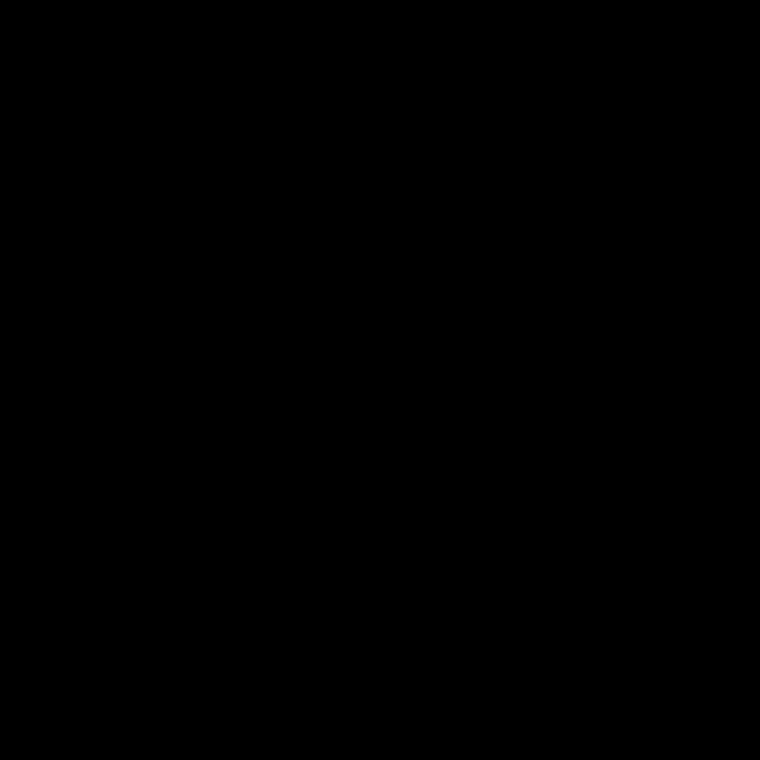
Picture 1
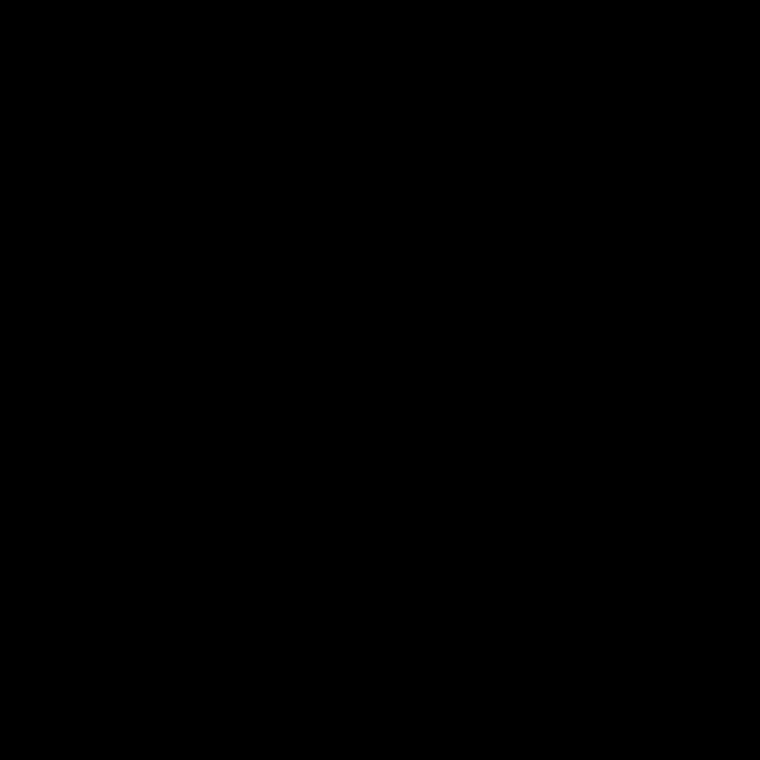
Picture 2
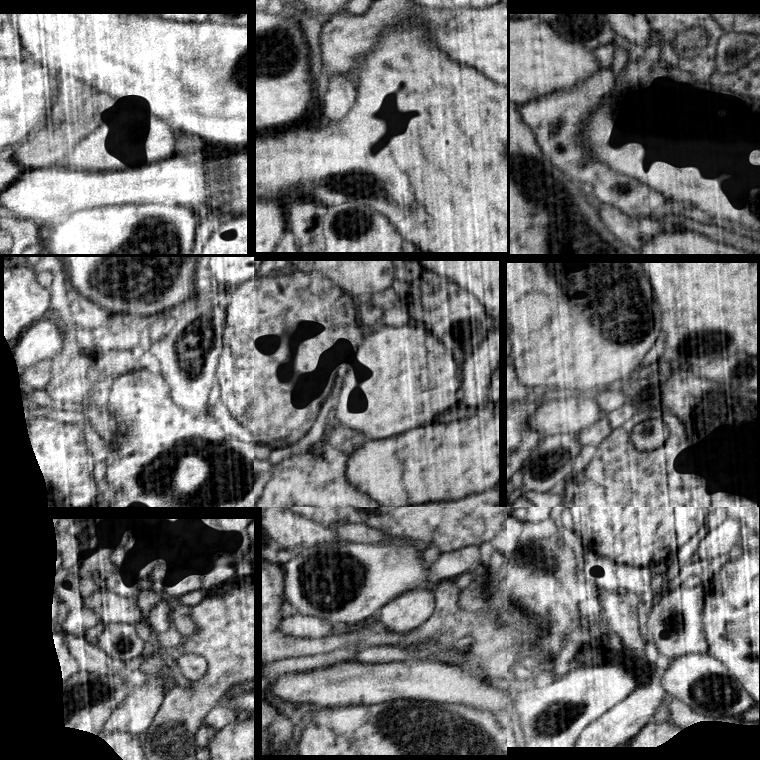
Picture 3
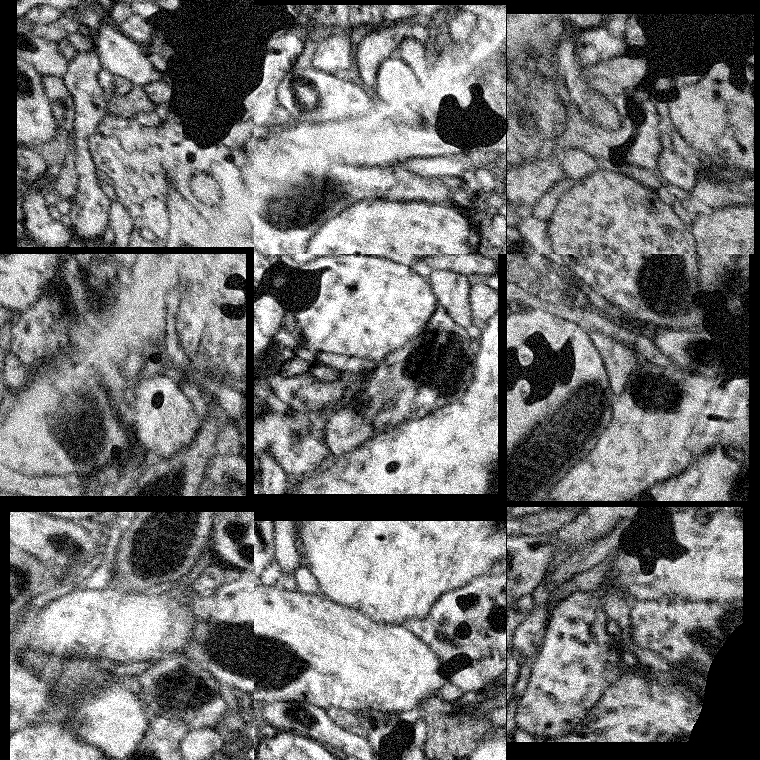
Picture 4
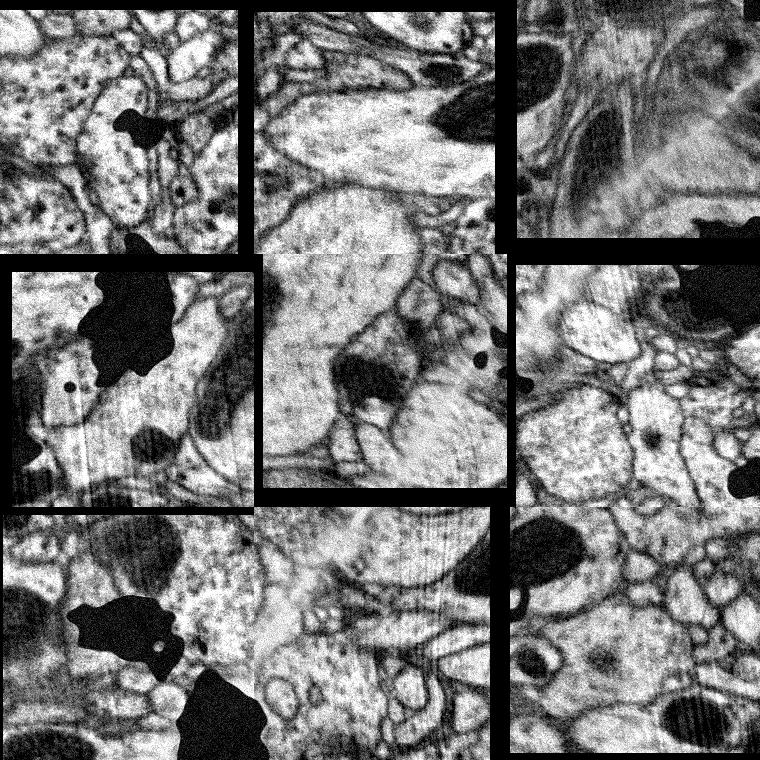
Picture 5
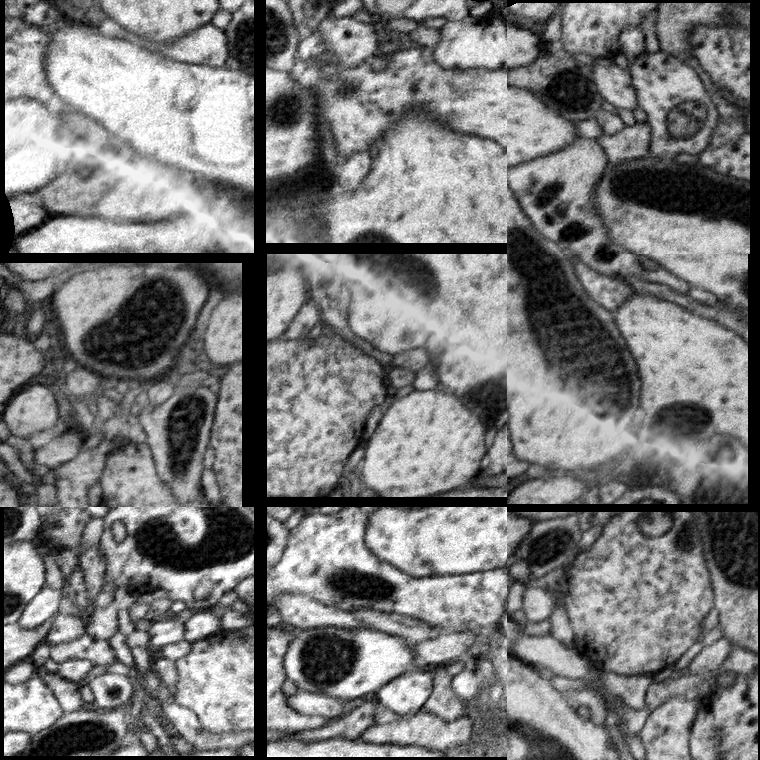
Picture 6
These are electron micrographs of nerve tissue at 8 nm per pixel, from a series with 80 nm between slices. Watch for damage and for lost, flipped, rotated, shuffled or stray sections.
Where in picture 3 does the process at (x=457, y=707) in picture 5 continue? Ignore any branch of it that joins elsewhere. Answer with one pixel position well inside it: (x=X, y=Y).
(x=299, y=625)

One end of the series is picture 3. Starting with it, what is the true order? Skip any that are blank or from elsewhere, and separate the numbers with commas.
3, 6, 4, 5

